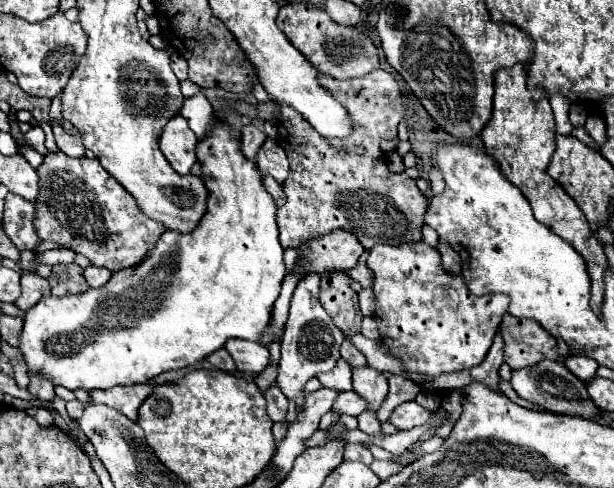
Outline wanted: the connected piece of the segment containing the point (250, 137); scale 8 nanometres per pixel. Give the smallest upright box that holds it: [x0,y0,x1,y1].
[240,126,266,162]

